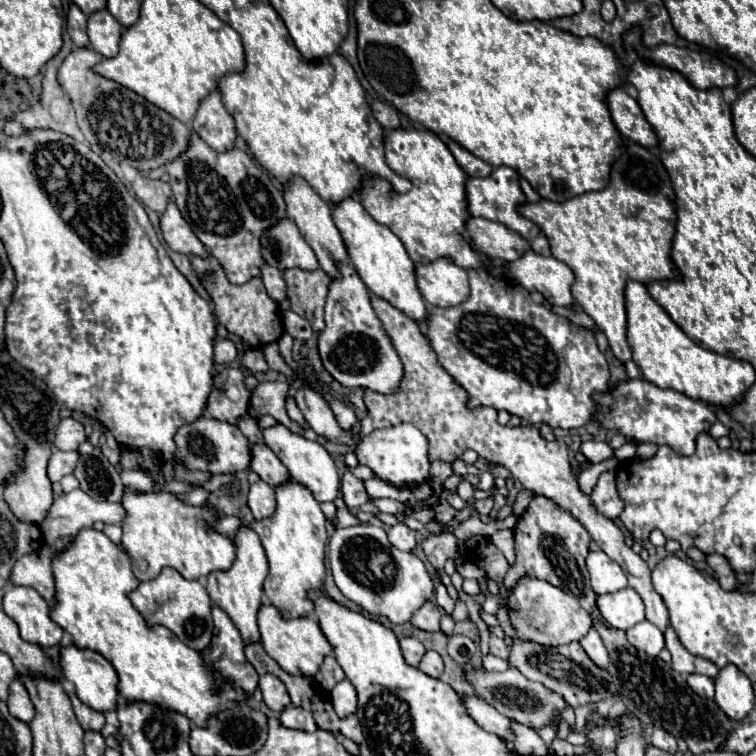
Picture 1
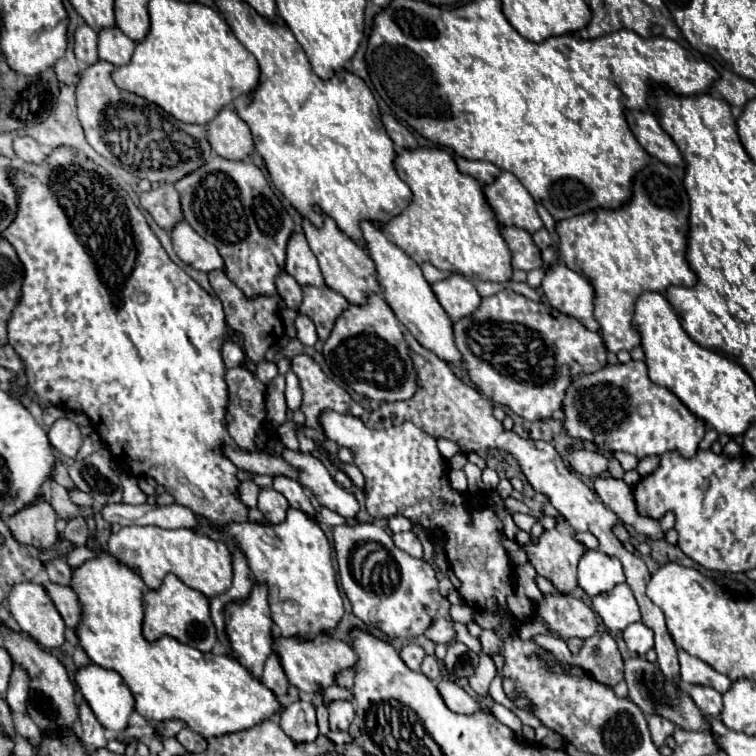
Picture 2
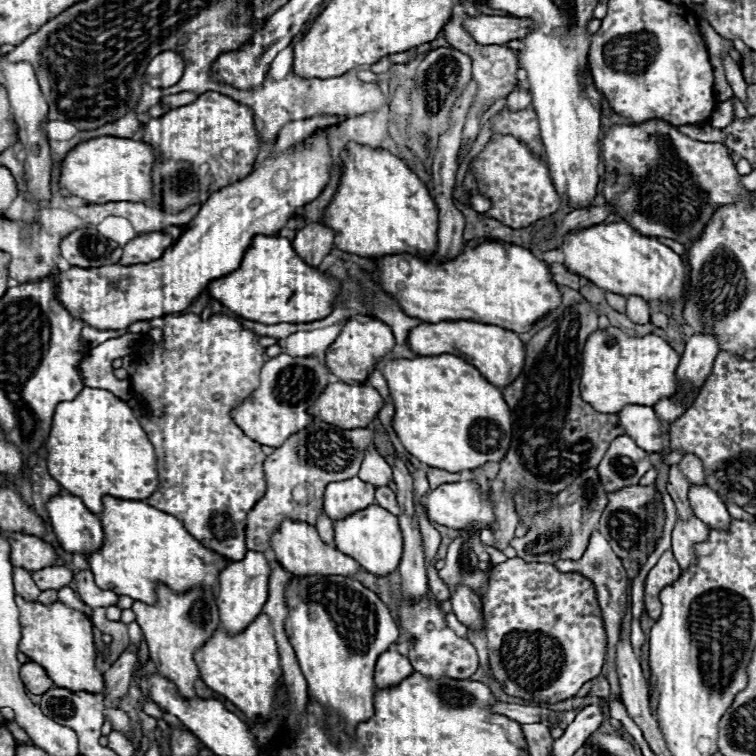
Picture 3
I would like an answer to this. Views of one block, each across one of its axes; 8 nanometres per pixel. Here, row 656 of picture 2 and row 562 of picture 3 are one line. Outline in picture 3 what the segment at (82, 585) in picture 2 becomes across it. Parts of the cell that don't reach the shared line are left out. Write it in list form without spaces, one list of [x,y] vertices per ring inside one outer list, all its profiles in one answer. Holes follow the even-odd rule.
[[[104,496],[102,502],[104,546],[100,552],[88,556],[94,580],[100,588],[112,590],[118,596],[130,596],[144,604],[156,604],[158,584],[166,584],[178,594],[194,588],[218,588],[218,574],[230,564],[230,560],[214,550],[204,548],[188,534],[178,518],[138,500]]]

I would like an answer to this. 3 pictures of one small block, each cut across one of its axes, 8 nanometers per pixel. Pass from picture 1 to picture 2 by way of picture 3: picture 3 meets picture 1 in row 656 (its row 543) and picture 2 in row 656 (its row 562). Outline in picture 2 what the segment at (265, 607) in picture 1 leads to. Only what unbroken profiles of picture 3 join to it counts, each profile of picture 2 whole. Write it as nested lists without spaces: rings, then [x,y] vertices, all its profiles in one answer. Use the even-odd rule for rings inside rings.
[[[330,634],[316,636],[316,640],[312,640],[312,642],[284,640],[284,638],[276,638],[276,640],[278,640],[278,656],[282,660],[282,668],[290,680],[290,684],[296,686],[304,694],[318,694],[324,688],[334,686],[336,674],[340,670],[354,668],[354,664],[358,662],[358,656],[352,650],[352,646],[348,646],[342,640],[336,640]]]

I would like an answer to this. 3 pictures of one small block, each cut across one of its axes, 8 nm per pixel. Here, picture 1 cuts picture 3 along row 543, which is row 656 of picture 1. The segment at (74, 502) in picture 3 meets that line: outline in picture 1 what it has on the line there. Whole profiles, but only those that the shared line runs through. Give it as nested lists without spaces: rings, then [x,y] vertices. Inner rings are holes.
[[[74,644],[72,646],[66,646],[66,648],[60,648],[60,674],[76,686],[76,696],[84,704],[88,704],[90,708],[94,708],[98,712],[116,708],[116,702],[118,702],[118,688],[116,688],[118,676],[116,676],[116,670],[96,650],[78,648]]]

